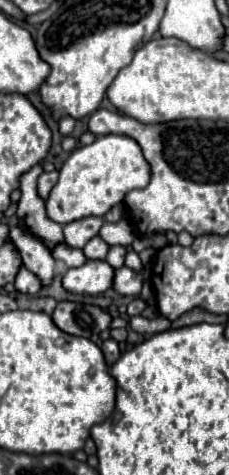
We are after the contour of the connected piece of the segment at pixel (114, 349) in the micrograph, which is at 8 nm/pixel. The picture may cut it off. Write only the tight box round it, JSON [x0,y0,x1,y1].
[101,339,121,365]

